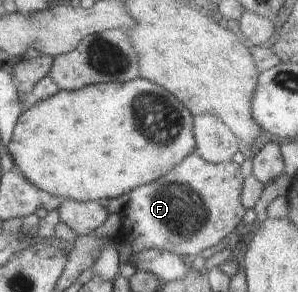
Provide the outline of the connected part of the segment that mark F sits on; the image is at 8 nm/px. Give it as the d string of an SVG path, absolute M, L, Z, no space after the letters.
M191 153L181 161L169 175L140 185L130 191L129 200L121 212L121 241L129 243L132 253L141 253L149 249L169 251L194 259L201 251L217 246L220 240L228 239L243 219L246 209L241 204L244 177L241 167L235 161L229 160L214 164L205 161L198 154Z

